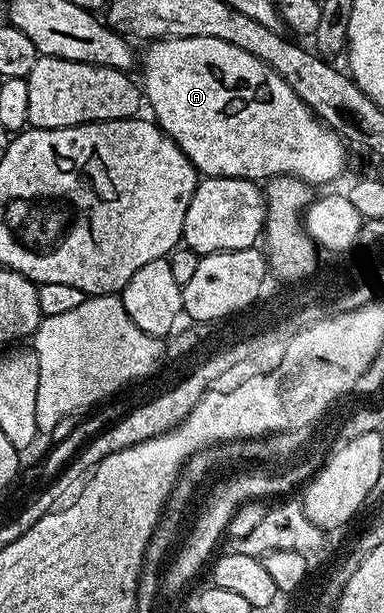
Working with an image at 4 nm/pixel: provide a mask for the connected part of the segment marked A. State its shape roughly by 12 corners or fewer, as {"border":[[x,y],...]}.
{"border":[[162,37],[155,124],[198,174],[320,187],[346,142],[263,59]]}

